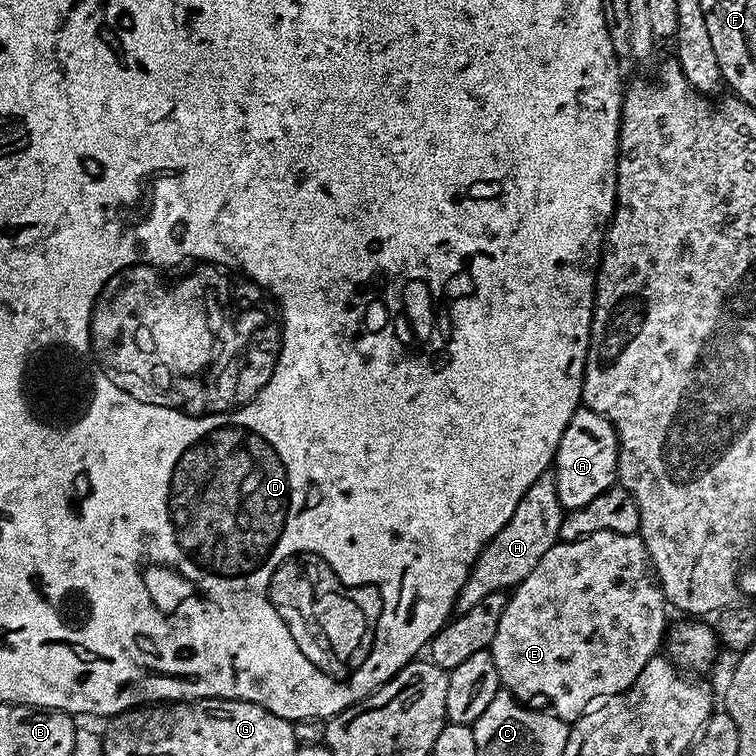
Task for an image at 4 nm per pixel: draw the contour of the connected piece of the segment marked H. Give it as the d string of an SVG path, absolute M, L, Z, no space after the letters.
M551 471L543 472L526 490L522 502L518 502L518 510L514 510L510 522L494 534L491 542L480 551L480 557L476 559L476 565L470 570L466 582L456 599L455 611L457 613L470 610L470 606L478 606L486 594L495 592L508 592L520 584L534 566L538 566L542 554L550 550L560 540L560 527L565 508L558 502L558 490L556 478Z

